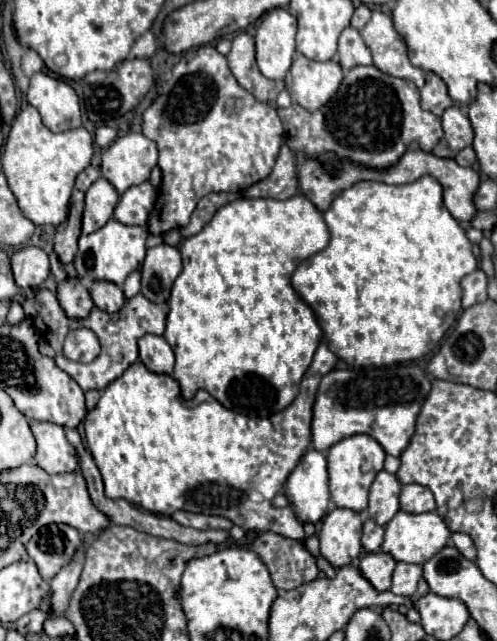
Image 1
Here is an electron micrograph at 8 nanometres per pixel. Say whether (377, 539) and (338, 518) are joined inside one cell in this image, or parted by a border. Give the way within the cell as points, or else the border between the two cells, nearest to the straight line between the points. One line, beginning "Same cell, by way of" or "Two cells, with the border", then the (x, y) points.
Two cells, with the border (364, 551), (361, 537), (362, 526), (365, 517)

